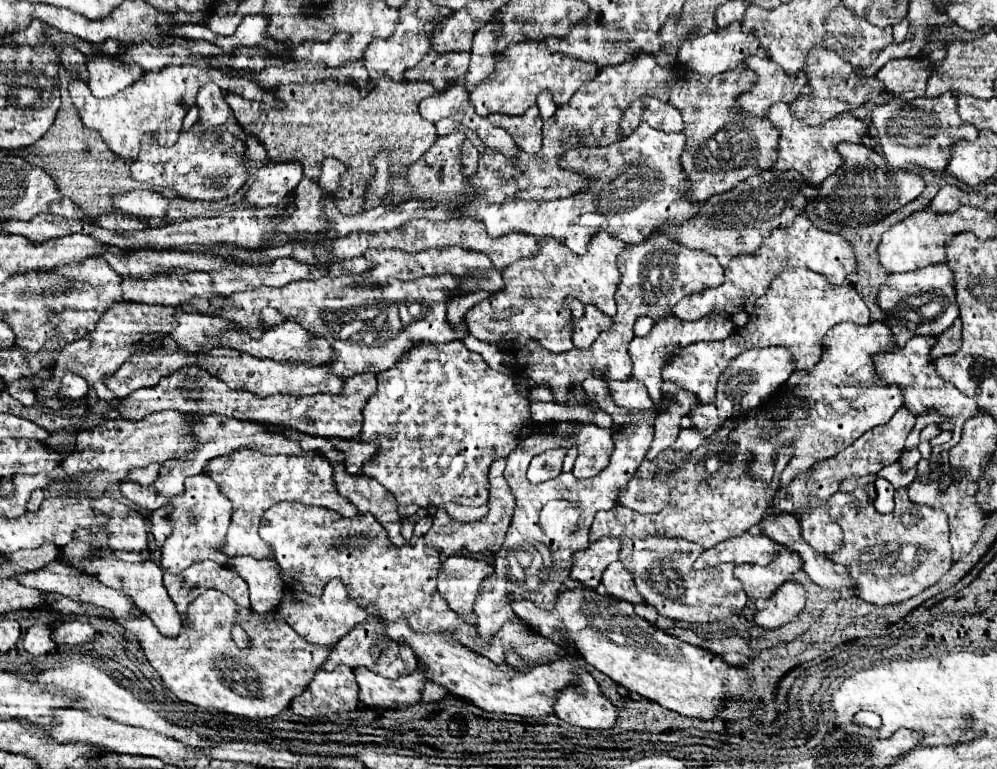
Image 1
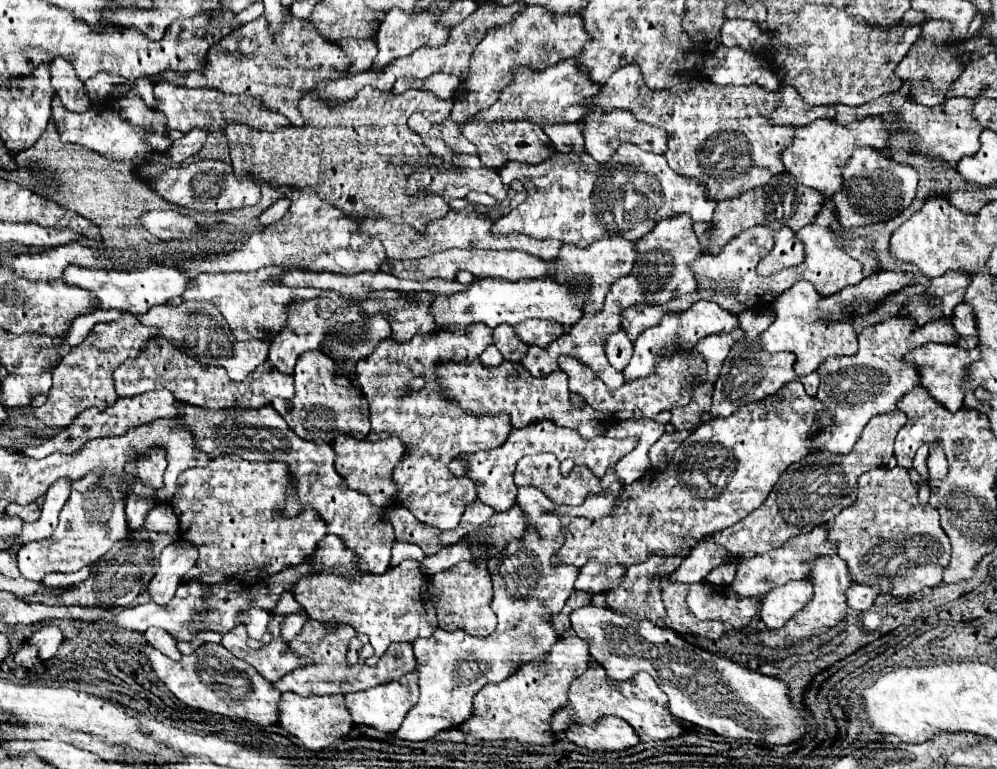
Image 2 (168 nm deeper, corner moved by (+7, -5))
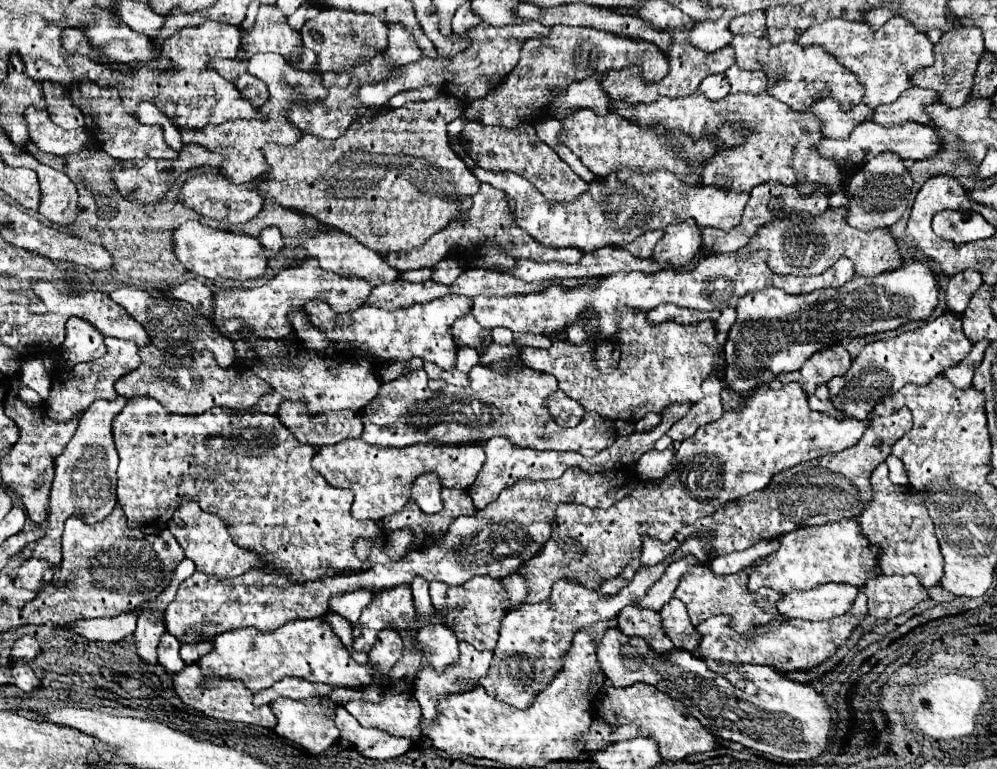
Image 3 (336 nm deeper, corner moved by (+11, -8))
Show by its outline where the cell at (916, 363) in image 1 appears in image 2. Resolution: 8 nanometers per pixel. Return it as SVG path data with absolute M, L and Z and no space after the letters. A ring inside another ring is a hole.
M925 344L915 348L907 358L919 368L921 384L927 388L927 392L941 402L947 410L959 410L963 406L965 398L965 378L969 366L981 356L981 350L963 350L959 346L947 346L947 344Z

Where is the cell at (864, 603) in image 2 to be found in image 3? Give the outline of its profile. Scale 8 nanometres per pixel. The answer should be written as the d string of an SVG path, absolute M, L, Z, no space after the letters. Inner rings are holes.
M893 575L869 579L865 585L865 595L869 599L869 615L877 619L889 619L925 601L927 589L921 587L913 575Z

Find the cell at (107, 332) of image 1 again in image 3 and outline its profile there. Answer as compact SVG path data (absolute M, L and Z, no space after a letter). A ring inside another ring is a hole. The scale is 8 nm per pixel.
M105 337L107 353L105 357L97 361L87 361L87 363L77 363L71 371L61 371L57 379L51 383L51 393L47 397L47 415L53 421L71 421L75 419L81 411L85 411L93 401L97 399L113 399L117 397L113 383L139 367L141 357L139 357L139 345L129 339L117 339L117 337Z

